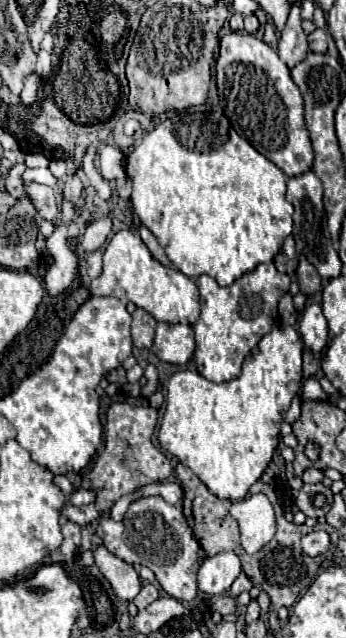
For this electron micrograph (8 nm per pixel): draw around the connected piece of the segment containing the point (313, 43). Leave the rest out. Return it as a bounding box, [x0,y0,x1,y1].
[308,28,327,52]

